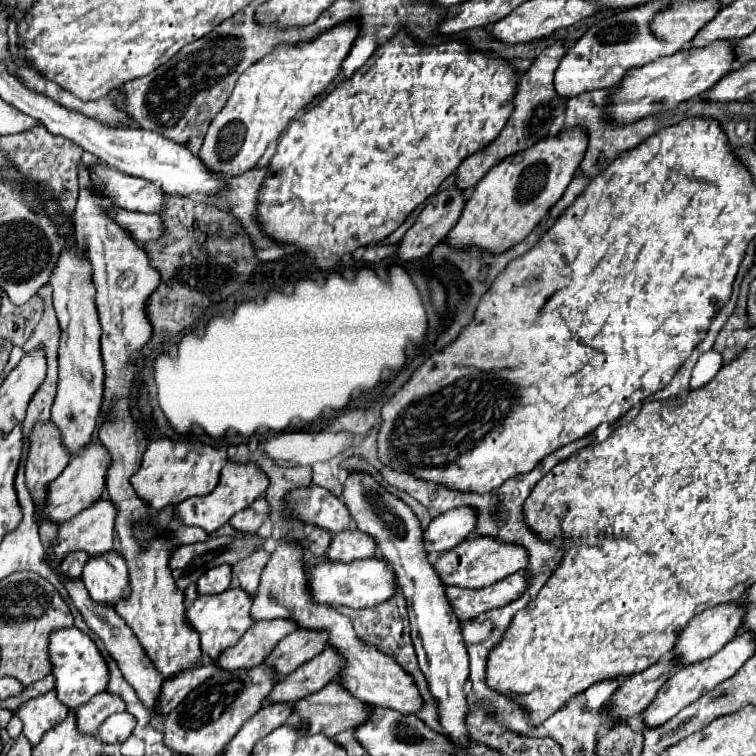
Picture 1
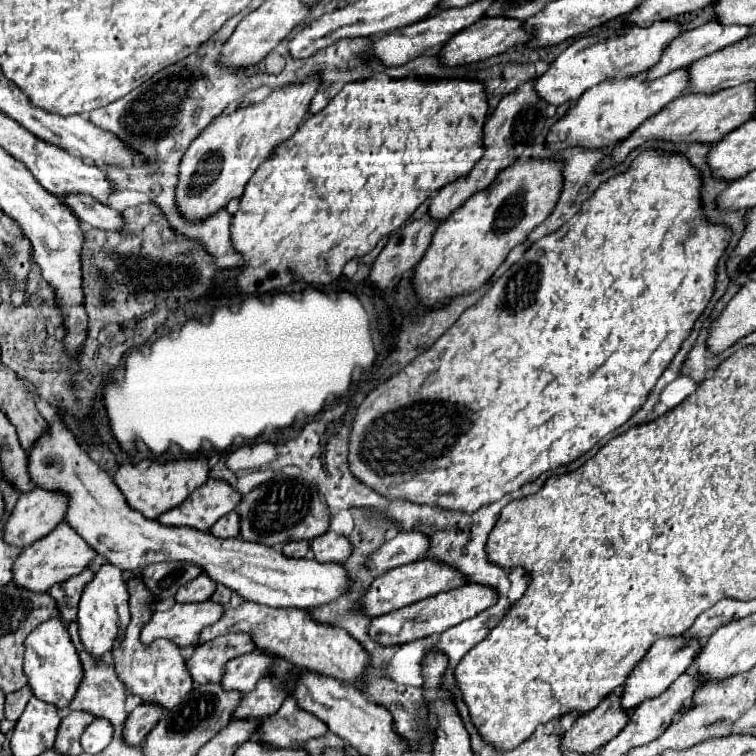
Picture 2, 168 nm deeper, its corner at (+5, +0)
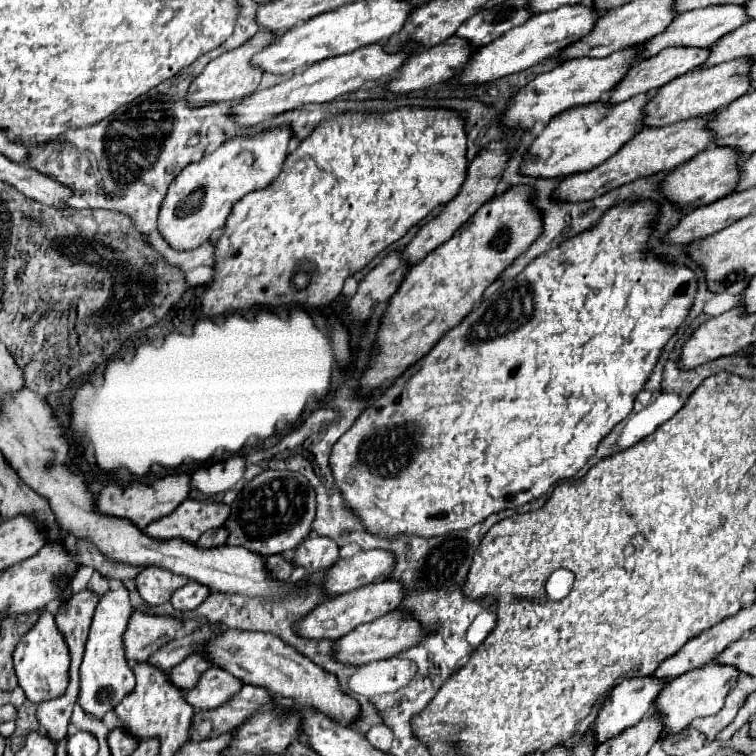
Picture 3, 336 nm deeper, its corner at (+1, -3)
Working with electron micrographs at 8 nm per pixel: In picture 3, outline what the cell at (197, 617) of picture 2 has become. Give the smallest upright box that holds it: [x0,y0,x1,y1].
[124,613,182,663]

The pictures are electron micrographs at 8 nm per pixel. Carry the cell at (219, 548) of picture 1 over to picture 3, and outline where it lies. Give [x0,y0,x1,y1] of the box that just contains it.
[136,567,186,605]

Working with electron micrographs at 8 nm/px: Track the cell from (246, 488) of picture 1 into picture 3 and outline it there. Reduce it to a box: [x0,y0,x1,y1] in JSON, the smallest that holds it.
[142,499,230,543]

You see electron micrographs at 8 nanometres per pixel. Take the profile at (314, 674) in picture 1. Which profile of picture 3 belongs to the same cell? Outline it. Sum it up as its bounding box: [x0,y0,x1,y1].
[190,685,274,741]

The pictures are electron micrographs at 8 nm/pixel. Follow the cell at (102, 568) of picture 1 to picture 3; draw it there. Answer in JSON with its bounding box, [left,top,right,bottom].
[78,587,136,719]

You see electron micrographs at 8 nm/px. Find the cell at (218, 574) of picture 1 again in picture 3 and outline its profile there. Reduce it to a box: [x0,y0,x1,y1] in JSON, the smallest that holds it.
[170,581,210,611]

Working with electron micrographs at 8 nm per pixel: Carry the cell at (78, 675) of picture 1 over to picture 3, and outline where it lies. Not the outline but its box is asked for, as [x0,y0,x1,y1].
[14,611,70,705]

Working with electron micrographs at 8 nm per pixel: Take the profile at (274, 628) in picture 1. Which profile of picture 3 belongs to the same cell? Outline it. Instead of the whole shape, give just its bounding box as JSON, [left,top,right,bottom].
[166,653,210,689]

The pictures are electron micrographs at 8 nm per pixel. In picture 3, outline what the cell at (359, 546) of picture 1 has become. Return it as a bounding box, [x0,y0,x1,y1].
[292,535,340,571]

